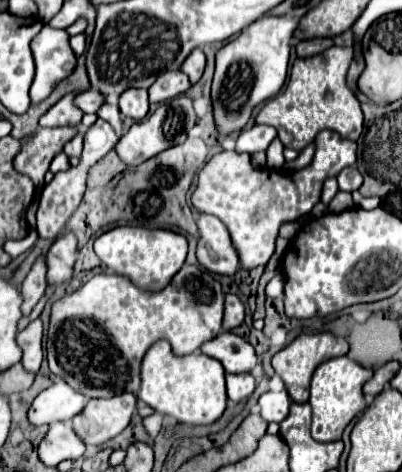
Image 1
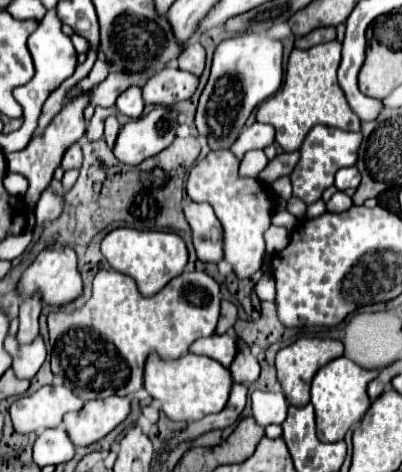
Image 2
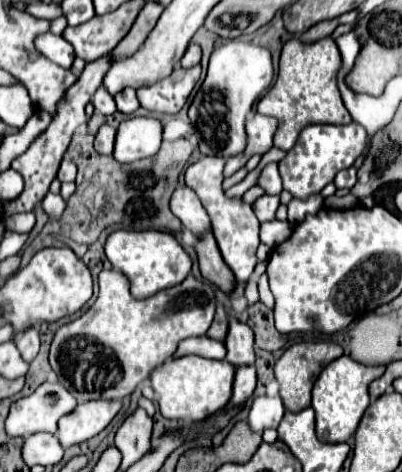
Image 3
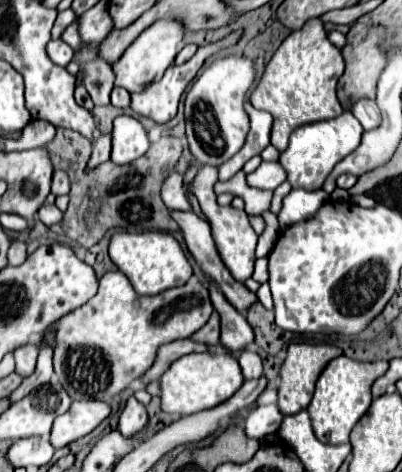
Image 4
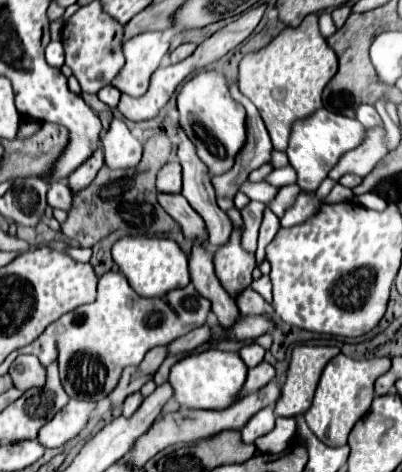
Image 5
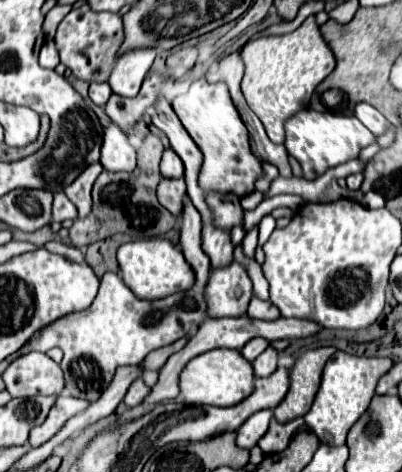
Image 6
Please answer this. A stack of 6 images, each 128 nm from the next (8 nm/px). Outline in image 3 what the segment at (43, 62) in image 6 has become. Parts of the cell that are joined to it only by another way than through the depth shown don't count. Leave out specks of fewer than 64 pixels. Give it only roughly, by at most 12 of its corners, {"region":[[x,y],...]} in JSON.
{"region":[[52,32],[38,36],[36,48],[54,64],[70,68],[74,48]]}

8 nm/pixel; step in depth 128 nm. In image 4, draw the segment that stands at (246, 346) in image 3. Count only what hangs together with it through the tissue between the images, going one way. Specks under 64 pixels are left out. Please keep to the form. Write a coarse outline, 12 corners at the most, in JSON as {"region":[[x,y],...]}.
{"region":[[210,282],[210,300],[220,314],[220,344],[232,352],[252,340],[246,318]]}

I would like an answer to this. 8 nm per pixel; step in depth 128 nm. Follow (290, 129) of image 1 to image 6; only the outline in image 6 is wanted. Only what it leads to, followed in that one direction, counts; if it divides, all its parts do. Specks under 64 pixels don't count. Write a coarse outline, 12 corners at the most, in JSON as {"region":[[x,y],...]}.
{"region":[[310,16],[244,46],[242,94],[274,144],[336,60]]}

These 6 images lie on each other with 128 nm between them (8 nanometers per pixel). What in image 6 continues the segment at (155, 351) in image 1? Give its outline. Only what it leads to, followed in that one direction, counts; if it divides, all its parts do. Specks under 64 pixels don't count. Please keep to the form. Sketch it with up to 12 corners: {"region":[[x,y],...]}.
{"region":[[228,348],[180,374],[186,404],[234,406],[254,390],[252,364]]}

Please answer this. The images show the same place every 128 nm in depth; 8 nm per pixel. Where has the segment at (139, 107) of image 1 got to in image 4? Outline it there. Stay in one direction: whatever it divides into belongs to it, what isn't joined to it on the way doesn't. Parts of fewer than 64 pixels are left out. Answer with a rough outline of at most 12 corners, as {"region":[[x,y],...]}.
{"region":[[112,88],[110,102],[116,108],[130,106],[130,94],[124,88]]}

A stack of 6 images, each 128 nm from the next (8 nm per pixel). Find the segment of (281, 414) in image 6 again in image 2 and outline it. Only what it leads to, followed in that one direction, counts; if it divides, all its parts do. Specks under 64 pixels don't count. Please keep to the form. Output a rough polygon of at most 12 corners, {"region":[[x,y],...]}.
{"region":[[300,338],[276,354],[292,406],[310,402],[314,374],[344,352],[342,342]]}

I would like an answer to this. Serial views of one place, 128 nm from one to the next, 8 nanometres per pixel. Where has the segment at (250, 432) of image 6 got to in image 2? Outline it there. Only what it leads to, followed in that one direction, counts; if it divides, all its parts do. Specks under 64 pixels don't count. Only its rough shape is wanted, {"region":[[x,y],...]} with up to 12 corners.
{"region":[[252,392],[256,424],[282,424],[288,402],[282,392]]}

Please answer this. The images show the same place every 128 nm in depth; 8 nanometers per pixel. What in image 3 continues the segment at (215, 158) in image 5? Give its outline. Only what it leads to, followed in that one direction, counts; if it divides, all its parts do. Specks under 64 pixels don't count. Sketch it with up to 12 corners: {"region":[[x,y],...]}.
{"region":[[262,46],[212,52],[188,108],[200,154],[246,148],[246,114],[272,86]]}

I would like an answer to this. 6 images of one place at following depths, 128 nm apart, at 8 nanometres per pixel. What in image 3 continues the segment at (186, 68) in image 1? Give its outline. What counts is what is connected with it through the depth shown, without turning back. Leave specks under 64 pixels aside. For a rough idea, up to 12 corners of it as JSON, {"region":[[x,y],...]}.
{"region":[[198,44],[186,48],[180,66],[190,68],[200,64],[202,56]]}

